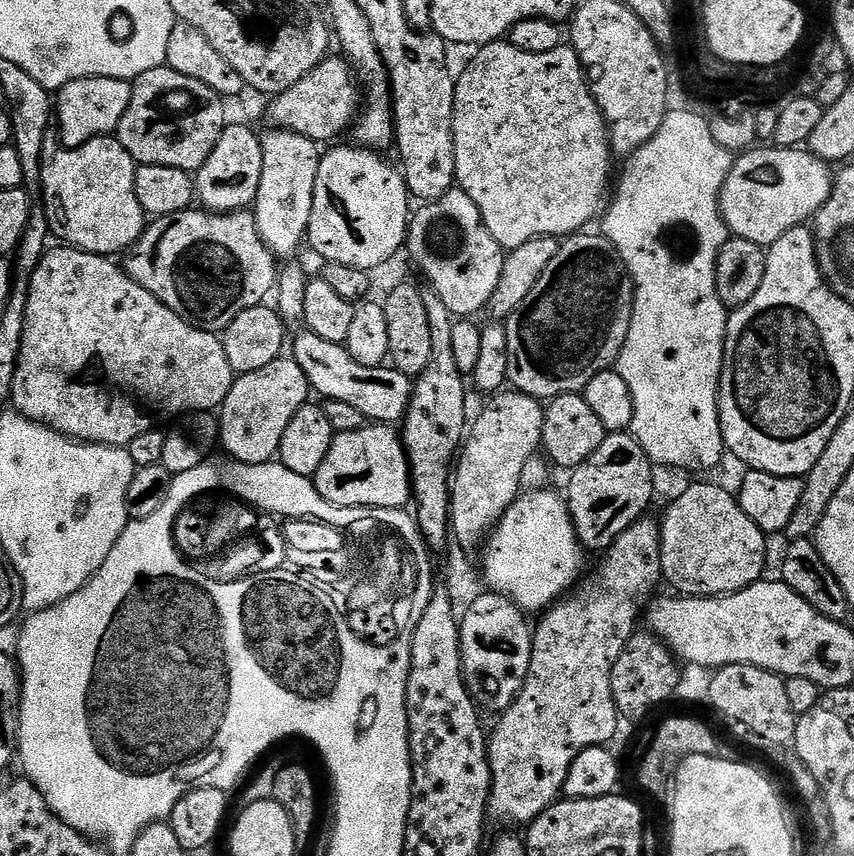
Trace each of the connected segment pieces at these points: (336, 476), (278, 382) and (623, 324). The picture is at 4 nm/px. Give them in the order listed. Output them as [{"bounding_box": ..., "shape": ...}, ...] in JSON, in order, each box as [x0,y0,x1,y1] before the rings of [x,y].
[{"bounding_box":[314,422,410,509],"shape":[[[372,422],[358,431],[335,433],[314,483],[318,494],[339,508],[403,509],[410,500],[410,477],[397,429]]]},{"bounding_box":[228,358,309,464],"shape":[[[279,358],[262,370],[237,375],[230,386],[228,408],[228,452],[241,464],[267,464],[280,451],[286,428],[305,404],[309,403],[308,379],[291,358]]]},{"bounding_box":[502,234,634,402],"shape":[[[588,234],[567,237],[561,243],[564,245],[547,257],[545,269],[534,283],[534,288],[506,320],[508,333],[503,333],[502,338],[508,344],[508,378],[511,387],[527,396],[535,396],[541,402],[567,392],[583,393],[590,378],[609,371],[615,365],[630,334],[634,289],[628,268],[607,236],[584,235]]]}]

